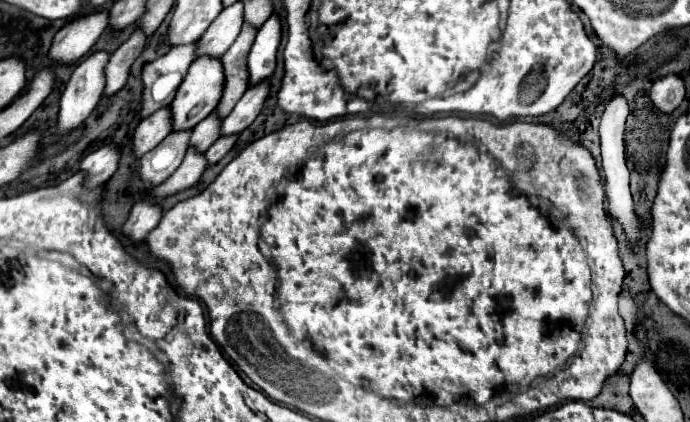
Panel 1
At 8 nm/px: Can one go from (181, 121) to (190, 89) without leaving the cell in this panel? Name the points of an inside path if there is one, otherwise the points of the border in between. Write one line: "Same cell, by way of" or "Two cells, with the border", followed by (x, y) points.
Same cell, by way of (181, 119), (190, 99)

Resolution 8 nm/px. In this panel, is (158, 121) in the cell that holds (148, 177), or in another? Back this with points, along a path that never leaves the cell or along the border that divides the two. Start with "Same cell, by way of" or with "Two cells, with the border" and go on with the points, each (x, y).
Two cells, with the border (138, 159), (141, 159), (147, 152), (149, 152), (149, 150), (152, 150), (153, 148), (155, 148), (155, 146), (158, 146), (173, 131)

